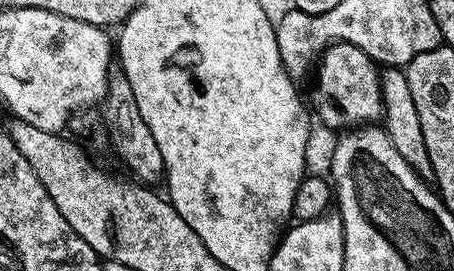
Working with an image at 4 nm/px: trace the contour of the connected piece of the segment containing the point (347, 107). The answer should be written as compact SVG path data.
M329 43L315 75L316 83L320 86L320 96L316 99L316 107L320 110L321 121L330 130L340 133L345 129L372 125L383 116L380 71L371 57L362 53L362 49L358 49L358 45Z

